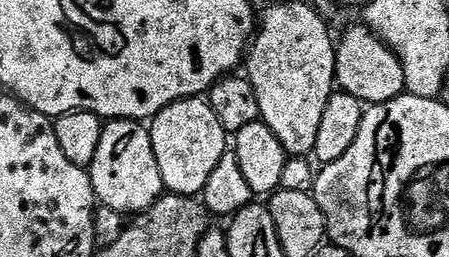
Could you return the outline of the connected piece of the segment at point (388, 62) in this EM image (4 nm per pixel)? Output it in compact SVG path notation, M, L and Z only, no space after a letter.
M358 24L358 26L351 27L342 38L339 38L336 48L335 82L344 93L355 96L362 104L389 102L406 93L403 64L397 59L392 48L377 38L366 25Z

